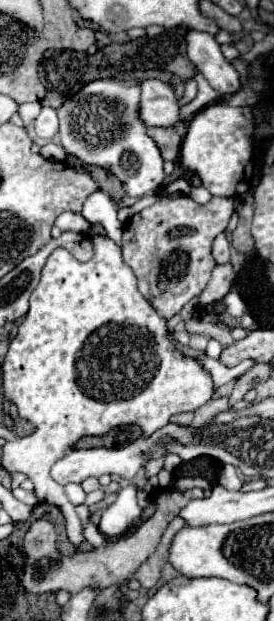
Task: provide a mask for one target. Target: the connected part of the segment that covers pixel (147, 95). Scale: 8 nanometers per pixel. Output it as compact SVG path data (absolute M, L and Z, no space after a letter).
M146 79L142 83L140 119L146 127L174 127L180 123L178 99L164 81Z

